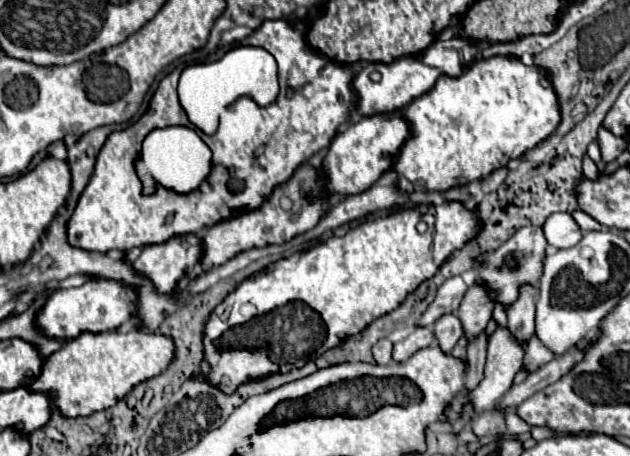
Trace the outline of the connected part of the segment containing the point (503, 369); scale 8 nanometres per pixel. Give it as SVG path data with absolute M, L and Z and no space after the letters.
M497 327L495 333L493 333L491 339L489 339L487 365L485 365L485 379L479 383L479 387L477 387L473 393L467 395L467 393L463 391L461 395L457 395L457 397L453 399L453 405L447 409L447 419L449 419L449 421L457 419L459 413L461 413L461 407L463 407L467 401L473 403L477 415L481 415L483 411L491 409L491 407L495 405L495 401L497 401L503 393L507 393L507 391L511 389L511 383L513 383L515 373L523 367L523 355L525 355L525 351L527 351L527 343L521 345L521 341L513 341L513 337L509 337L509 329Z

